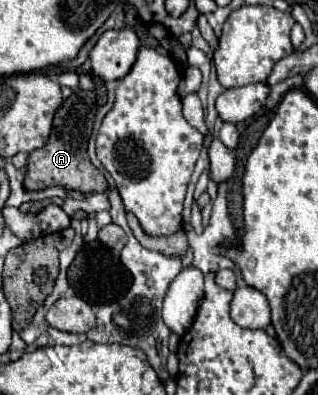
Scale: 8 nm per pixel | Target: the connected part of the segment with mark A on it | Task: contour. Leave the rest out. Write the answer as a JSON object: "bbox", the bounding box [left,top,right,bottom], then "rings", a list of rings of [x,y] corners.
{"bbox":[24,89,108,195],"rings":[[[76,89],[68,99],[62,101],[62,105],[54,115],[48,143],[42,149],[32,151],[28,155],[28,171],[24,175],[26,191],[40,191],[46,187],[60,185],[64,189],[80,191],[86,195],[86,193],[102,193],[108,189],[104,175],[90,163],[90,157],[86,155],[94,115],[96,115],[96,97],[90,91]]]}

